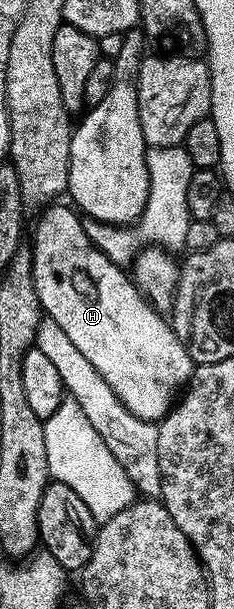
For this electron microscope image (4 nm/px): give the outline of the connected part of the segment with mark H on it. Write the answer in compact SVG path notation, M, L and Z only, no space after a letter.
M60 204L45 205L39 211L39 214L41 214L40 219L36 222L36 227L33 230L31 227L30 230L30 236L32 232L32 243L30 243L32 252L32 279L34 280L34 292L38 292L40 309L46 317L54 320L54 324L58 324L58 328L62 328L62 332L66 332L66 336L70 336L74 348L78 348L78 352L82 352L82 356L86 356L86 360L90 360L90 364L94 364L98 376L102 376L102 380L106 380L106 384L110 384L110 388L116 393L118 400L122 400L122 404L126 404L126 408L130 412L134 412L134 416L138 416L147 422L159 423L160 419L166 417L169 410L172 409L181 391L187 387L188 379L191 378L194 369L192 357L186 352L186 348L179 336L172 331L169 321L159 311L153 309L148 299L137 289L131 277L126 273L125 267L114 264L93 244L90 236L86 236L81 215L71 205L56 205Z

